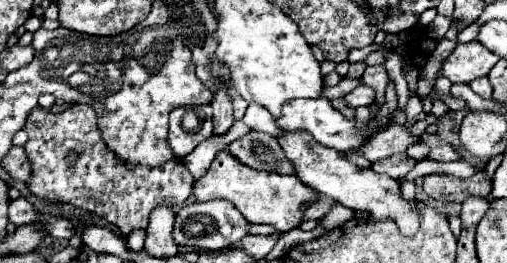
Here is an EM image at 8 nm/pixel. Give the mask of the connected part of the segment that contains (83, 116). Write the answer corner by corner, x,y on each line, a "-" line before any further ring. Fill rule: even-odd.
87,104
59,114
37,106
29,114
23,130
29,134
23,148
31,162
27,188
37,198
73,204
75,208
105,218
119,228
121,236
127,236
133,230
145,230
153,208
181,206
191,196
195,180
181,160
169,160
161,166
137,166
133,178
133,174
105,146
97,114
-
69,154
77,154
77,160
69,162

